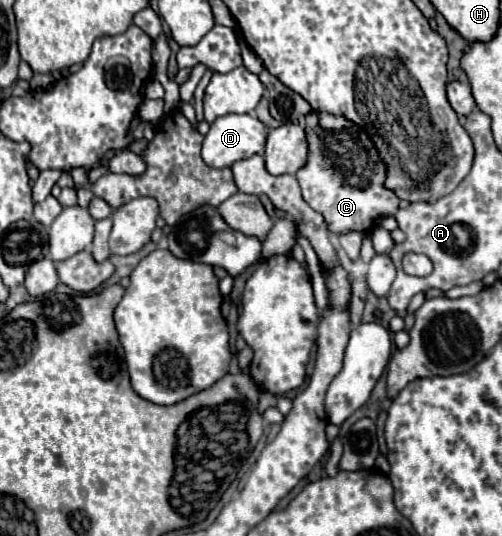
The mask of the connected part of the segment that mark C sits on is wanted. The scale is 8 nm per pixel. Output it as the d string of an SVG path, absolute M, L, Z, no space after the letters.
M310 113L306 117L306 139L310 145L308 163L296 173L304 201L324 215L332 233L366 231L380 215L398 211L398 197L382 181L386 167L370 137L352 121L334 115Z

